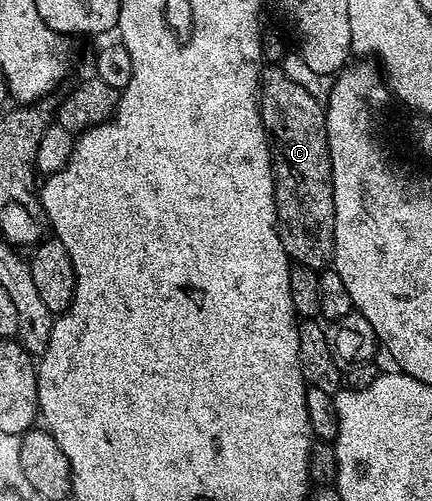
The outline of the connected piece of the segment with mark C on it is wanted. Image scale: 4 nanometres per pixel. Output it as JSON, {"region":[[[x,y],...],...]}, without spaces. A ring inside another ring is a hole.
{"region":[[[269,65],[261,73],[259,110],[265,133],[271,140],[277,232],[283,241],[283,249],[298,267],[328,268],[333,261],[335,241],[335,193],[327,145],[325,108],[319,101],[315,101],[315,97],[311,97],[311,93],[307,93],[307,89],[303,89],[303,85],[291,81],[280,65]]]}

